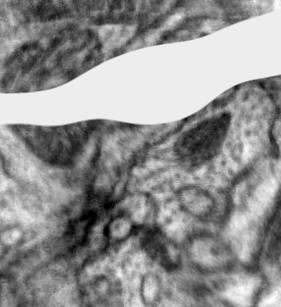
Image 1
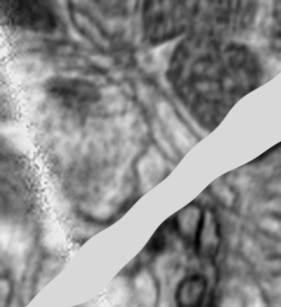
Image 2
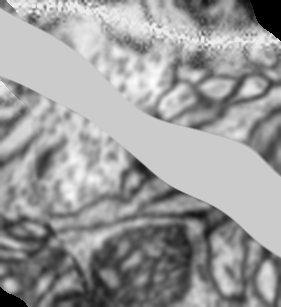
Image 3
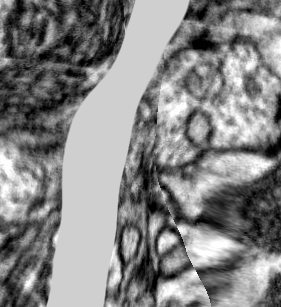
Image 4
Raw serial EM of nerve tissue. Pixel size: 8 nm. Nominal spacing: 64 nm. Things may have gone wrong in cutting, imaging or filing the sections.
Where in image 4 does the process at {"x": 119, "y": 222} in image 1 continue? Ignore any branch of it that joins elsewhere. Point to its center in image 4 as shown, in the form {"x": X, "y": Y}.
{"x": 129, "y": 243}

